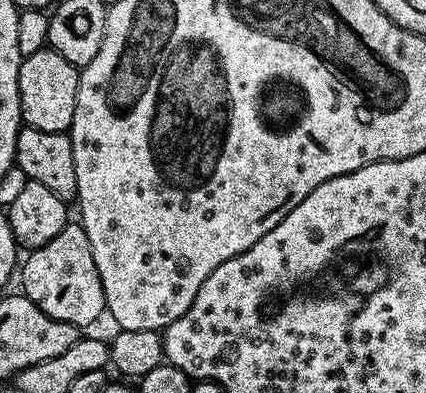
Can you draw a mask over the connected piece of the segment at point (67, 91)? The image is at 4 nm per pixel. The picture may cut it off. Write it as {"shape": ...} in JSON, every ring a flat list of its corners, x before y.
{"shape":[[44,48,23,59,19,69,19,95,21,112,26,125,41,132,67,134,73,124,73,108,77,108,79,70,65,56,57,51]]}

